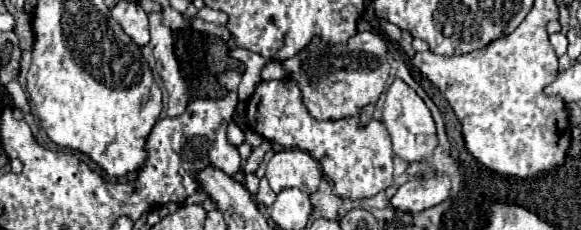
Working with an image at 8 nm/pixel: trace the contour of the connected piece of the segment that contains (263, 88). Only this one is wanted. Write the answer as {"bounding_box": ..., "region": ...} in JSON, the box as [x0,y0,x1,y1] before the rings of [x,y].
{"bounding_box":[246,80,394,200],"region":[[[294,80],[260,82],[250,96],[250,110],[252,112],[246,112],[250,130],[286,150],[298,148],[312,154],[322,164],[324,174],[334,182],[334,196],[362,200],[372,198],[392,186],[394,152],[390,136],[380,120],[370,120],[364,126],[360,124],[358,116],[320,122],[304,108],[300,88]]]}

